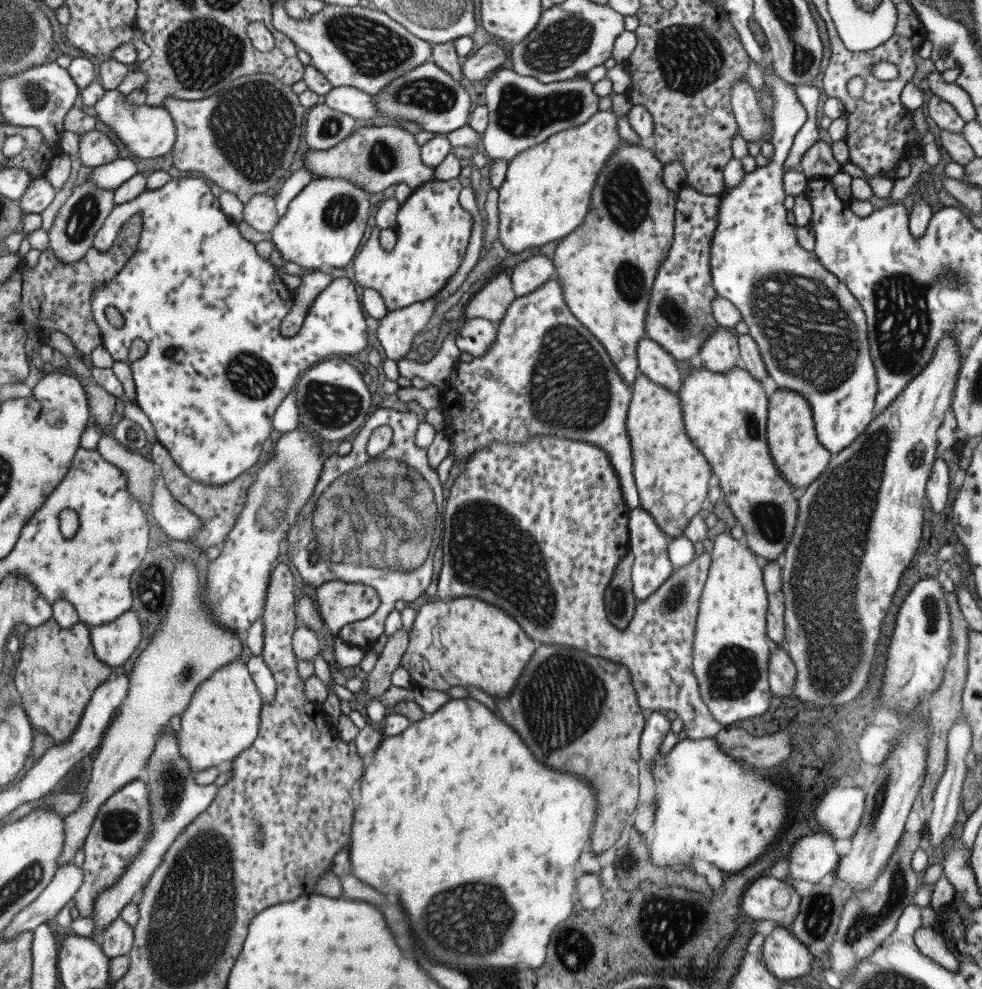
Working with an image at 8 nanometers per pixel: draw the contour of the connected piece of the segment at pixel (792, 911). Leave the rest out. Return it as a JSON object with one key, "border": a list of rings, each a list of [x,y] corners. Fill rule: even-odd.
{"border":[[[760,876],[742,895],[742,914],[754,920],[774,920],[776,926],[790,928],[798,911],[801,896],[790,886],[771,876]]]}

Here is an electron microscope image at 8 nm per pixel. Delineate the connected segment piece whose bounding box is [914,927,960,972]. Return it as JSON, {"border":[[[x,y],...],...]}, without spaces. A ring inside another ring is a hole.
{"border":[[[919,928],[914,934],[918,950],[952,972],[960,972],[960,961],[946,946],[945,938],[935,928]]]}

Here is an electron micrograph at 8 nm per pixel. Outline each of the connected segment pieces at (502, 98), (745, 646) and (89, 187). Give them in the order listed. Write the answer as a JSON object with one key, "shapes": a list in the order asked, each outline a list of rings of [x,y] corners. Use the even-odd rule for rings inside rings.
{"shapes":[[[[504,67],[488,78],[484,96],[488,126],[482,133],[481,150],[492,161],[504,159],[508,162],[553,134],[588,121],[596,113],[601,99],[594,93],[594,83],[588,79],[543,83]]],[[[720,533],[712,546],[709,573],[700,594],[696,634],[694,634],[693,668],[698,680],[700,697],[708,706],[712,717],[725,728],[739,721],[763,715],[769,710],[771,689],[768,664],[771,656],[766,630],[768,593],[764,587],[763,562],[742,540],[728,533]]],[[[87,181],[74,187],[68,200],[58,210],[52,228],[47,233],[49,248],[53,250],[58,260],[64,263],[74,263],[84,258],[84,255],[93,247],[95,234],[102,227],[110,211],[115,208],[114,196],[114,190],[103,190],[93,182]]]]}

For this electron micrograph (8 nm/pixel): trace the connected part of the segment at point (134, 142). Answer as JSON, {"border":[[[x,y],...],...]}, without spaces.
{"border":[[[107,90],[104,96],[98,100],[92,108],[94,114],[98,114],[107,126],[116,133],[128,150],[140,158],[158,158],[167,152],[171,152],[176,139],[176,125],[172,120],[172,115],[168,109],[158,106],[148,106],[148,104],[130,104],[126,97],[118,90]]]}

